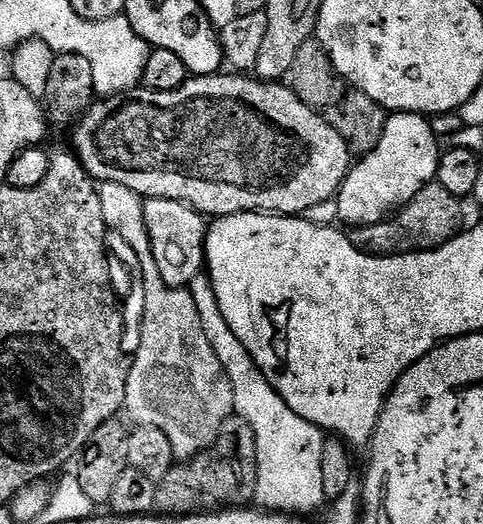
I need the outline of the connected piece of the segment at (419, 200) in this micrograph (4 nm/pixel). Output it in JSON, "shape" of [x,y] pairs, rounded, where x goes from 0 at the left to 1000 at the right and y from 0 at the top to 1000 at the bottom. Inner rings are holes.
{"shape":[[[905,349],[878,355],[863,374],[816,408],[814,418],[783,422],[776,429],[735,433],[725,439],[727,462],[749,483],[774,483],[781,490],[824,490],[828,483],[876,483],[936,460],[952,443],[950,420],[959,414],[952,378],[930,372],[921,357]]]}

